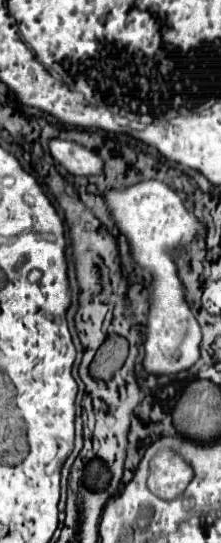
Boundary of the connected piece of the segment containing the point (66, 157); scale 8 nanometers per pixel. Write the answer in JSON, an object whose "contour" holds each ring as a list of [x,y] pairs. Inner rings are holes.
{"contour":[[[51,140],[49,142],[49,150],[51,150],[51,156],[67,168],[67,172],[71,172],[73,176],[97,176],[97,174],[103,174],[103,160],[75,144],[75,142],[67,142],[67,140]]]}

